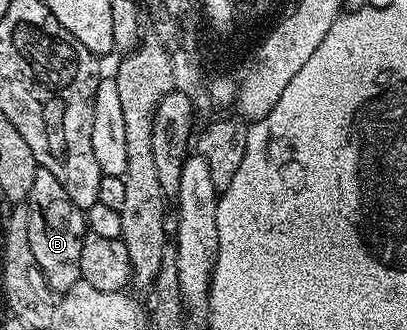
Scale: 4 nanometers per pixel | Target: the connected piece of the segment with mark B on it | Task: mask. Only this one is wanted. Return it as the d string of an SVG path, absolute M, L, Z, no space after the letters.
M36 168L33 175L33 187L29 187L27 207L29 247L33 247L33 259L37 259L37 267L41 267L53 292L56 295L67 293L81 280L81 243L83 236L89 232L84 210L78 209L74 200L69 199L69 195L65 195L65 187L61 187L61 183L57 183L57 178L51 172L41 168Z

